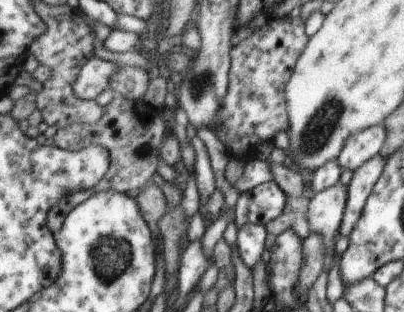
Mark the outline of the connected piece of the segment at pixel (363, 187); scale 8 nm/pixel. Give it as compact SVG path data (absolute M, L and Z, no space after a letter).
M377 153L373 159L363 163L357 171L353 171L349 185L345 187L347 189L347 203L345 203L345 213L343 213L343 221L339 227L339 235L349 237L353 225L361 217L361 209L363 209L367 197L371 195L373 185L381 179L385 163L387 163L387 159L381 153Z

